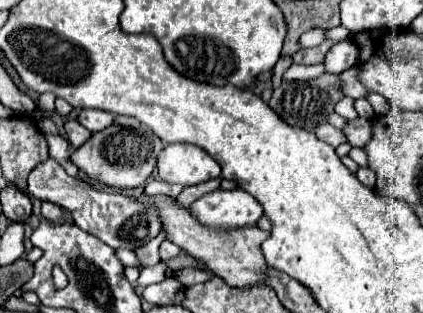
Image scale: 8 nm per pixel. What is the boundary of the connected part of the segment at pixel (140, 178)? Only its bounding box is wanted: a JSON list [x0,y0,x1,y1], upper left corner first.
[69,124,165,190]

